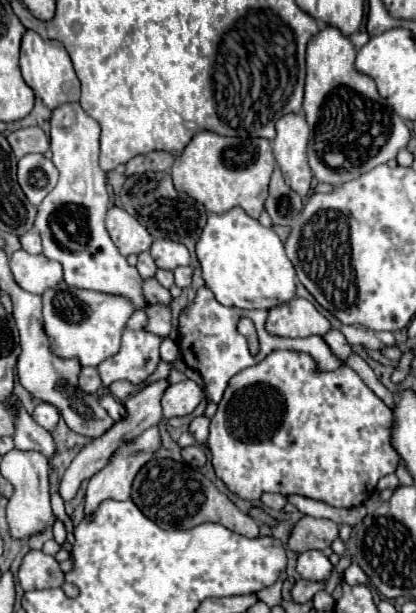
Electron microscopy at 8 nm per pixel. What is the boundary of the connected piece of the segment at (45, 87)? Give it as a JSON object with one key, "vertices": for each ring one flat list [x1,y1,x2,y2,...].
{"vertices":[[27,31,21,43,21,73,25,83,35,91,35,95,41,97,47,109,57,109,65,103,77,103,79,101,79,79,75,75,75,69,71,65,71,59,67,51,55,43,55,41,43,41,35,31]]}

